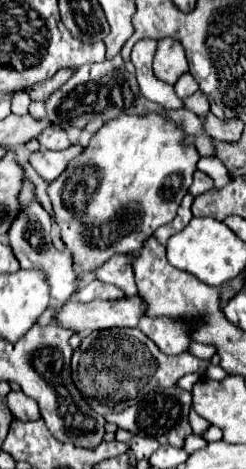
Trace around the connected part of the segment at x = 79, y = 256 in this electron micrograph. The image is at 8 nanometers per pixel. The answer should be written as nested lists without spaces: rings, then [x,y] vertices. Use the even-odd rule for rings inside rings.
[[[122,113],[120,117],[106,121],[84,147],[84,151],[74,157],[64,173],[48,185],[48,195],[56,213],[56,225],[60,227],[66,247],[74,255],[78,273],[92,273],[96,265],[102,265],[116,253],[126,255],[130,251],[138,251],[160,225],[166,225],[176,217],[178,205],[192,185],[192,175],[196,173],[196,163],[200,159],[196,147],[186,145],[184,139],[186,133],[182,131],[182,125],[168,119],[166,115]]]

